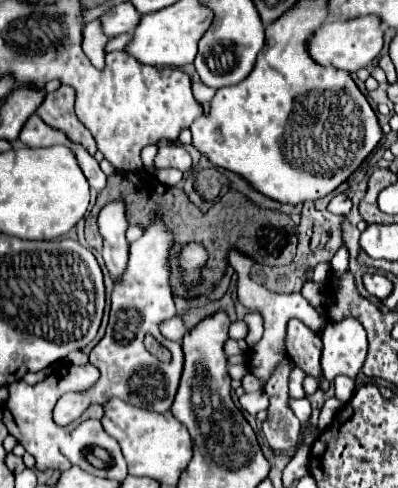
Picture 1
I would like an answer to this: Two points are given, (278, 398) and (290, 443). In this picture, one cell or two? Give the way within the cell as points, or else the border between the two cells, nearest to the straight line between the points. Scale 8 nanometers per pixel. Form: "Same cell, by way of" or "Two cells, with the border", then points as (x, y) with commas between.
Same cell, by way of (281, 425)

